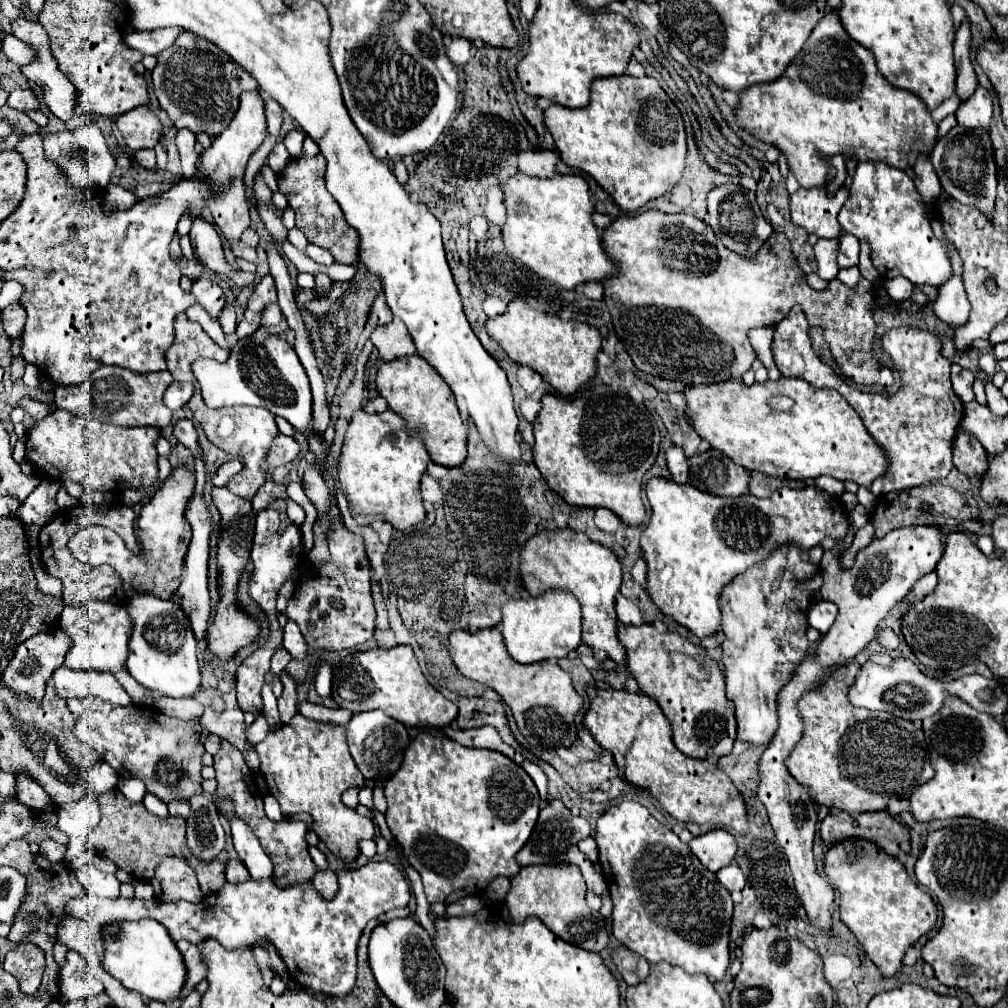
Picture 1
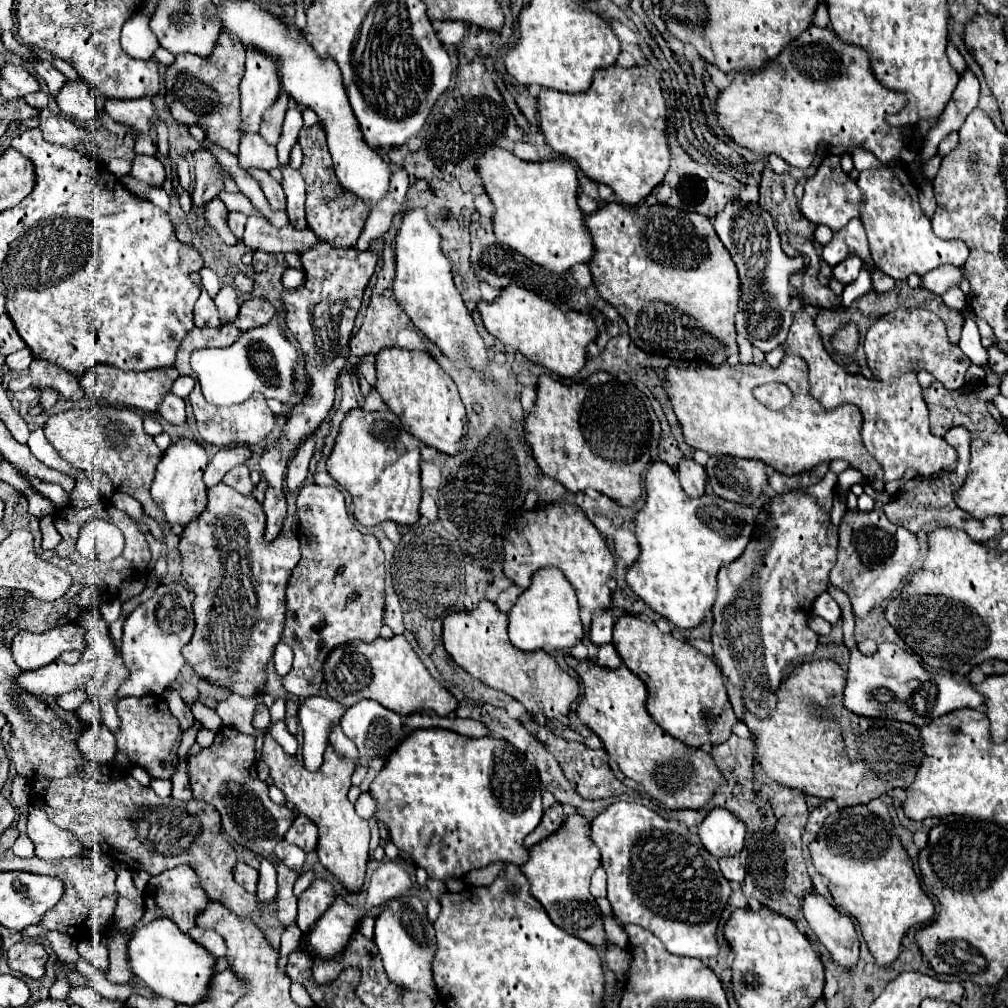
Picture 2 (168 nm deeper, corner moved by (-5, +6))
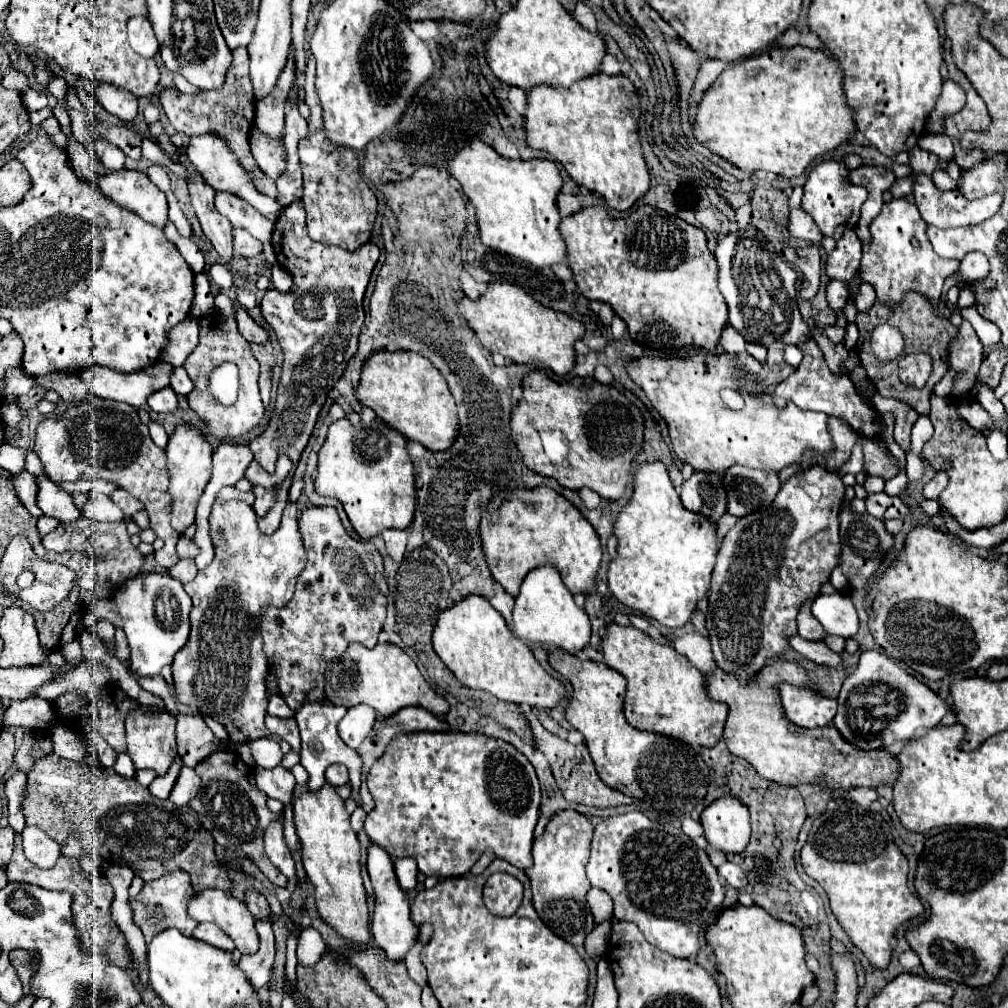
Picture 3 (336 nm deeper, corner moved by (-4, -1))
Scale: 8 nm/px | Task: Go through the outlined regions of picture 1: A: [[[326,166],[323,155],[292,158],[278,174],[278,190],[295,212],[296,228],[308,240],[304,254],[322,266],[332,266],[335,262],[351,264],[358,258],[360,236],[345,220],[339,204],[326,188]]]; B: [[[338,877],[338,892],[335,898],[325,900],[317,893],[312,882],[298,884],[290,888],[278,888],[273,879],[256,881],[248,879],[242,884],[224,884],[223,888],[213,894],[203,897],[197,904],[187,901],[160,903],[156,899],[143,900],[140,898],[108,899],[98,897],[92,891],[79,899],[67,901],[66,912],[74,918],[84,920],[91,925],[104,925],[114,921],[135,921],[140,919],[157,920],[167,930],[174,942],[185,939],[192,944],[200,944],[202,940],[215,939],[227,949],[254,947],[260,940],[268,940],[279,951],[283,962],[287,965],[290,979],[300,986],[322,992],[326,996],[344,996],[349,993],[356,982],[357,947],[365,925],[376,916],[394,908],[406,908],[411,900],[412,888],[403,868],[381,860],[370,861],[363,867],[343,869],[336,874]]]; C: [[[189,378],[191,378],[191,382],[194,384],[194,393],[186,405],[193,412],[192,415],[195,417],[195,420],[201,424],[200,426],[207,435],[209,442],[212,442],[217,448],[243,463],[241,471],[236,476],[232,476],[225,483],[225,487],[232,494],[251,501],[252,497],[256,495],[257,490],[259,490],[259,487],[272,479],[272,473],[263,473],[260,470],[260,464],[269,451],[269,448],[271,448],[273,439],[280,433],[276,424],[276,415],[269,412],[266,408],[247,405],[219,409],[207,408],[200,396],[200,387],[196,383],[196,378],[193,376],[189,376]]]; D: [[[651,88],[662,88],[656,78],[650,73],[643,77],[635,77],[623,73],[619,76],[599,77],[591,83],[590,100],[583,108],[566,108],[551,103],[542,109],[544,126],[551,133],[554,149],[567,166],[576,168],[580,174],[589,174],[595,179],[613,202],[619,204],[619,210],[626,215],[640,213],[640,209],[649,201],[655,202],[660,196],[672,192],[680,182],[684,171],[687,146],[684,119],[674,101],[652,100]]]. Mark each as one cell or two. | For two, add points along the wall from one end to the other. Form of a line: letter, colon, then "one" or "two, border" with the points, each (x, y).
A: two, border (308, 243), (314, 243), (323, 247), (336, 261)
B: one
C: one
D: one

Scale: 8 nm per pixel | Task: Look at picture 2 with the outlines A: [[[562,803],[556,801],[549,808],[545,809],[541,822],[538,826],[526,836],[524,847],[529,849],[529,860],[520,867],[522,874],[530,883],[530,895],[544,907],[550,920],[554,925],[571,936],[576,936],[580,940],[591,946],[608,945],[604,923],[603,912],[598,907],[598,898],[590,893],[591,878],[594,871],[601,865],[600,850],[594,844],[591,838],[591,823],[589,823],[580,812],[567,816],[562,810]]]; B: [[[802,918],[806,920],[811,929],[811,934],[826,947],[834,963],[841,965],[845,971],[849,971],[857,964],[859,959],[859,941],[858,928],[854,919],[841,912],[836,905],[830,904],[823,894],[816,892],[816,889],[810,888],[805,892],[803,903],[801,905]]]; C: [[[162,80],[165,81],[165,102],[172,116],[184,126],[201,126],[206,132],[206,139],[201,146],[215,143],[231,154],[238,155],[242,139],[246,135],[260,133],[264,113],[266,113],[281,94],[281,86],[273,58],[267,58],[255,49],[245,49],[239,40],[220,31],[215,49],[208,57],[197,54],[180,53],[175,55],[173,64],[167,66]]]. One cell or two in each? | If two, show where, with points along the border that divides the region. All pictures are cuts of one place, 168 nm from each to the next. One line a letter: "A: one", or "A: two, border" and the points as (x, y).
A: two, border (567, 816), (563, 825), (554, 833), (535, 843), (529, 849)
B: one
C: two, border (246, 49), (244, 52), (244, 73), (238, 85), (240, 110), (238, 133), (243, 138)

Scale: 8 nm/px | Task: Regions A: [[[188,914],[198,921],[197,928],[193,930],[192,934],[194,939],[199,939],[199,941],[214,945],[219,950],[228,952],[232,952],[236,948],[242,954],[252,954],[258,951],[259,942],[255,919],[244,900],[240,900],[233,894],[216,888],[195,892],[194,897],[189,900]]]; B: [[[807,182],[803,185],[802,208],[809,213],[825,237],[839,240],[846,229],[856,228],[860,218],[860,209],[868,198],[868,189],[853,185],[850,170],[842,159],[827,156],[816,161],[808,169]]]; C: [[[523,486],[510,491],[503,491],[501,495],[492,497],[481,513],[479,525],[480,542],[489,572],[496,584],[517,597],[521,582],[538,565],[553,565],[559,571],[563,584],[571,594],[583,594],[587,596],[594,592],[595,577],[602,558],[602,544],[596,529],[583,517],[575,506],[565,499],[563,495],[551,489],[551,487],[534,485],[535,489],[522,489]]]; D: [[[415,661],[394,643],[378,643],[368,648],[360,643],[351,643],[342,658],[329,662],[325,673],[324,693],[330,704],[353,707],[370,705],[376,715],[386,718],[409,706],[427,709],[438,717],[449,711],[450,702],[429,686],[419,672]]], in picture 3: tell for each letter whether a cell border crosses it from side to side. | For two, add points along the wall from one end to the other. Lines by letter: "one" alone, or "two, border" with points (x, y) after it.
A: two, border (198, 923), (205, 921), (214, 922), (232, 940), (236, 947)
B: one
C: one
D: one

